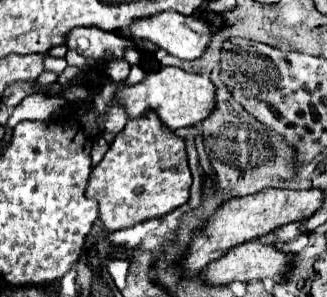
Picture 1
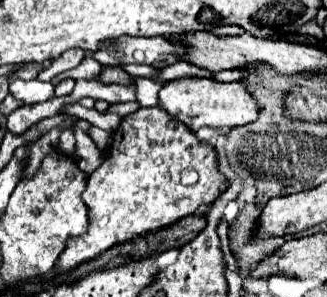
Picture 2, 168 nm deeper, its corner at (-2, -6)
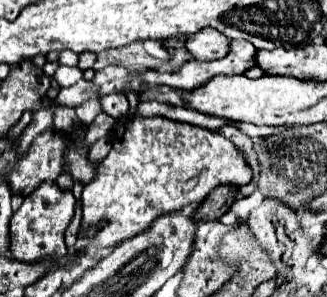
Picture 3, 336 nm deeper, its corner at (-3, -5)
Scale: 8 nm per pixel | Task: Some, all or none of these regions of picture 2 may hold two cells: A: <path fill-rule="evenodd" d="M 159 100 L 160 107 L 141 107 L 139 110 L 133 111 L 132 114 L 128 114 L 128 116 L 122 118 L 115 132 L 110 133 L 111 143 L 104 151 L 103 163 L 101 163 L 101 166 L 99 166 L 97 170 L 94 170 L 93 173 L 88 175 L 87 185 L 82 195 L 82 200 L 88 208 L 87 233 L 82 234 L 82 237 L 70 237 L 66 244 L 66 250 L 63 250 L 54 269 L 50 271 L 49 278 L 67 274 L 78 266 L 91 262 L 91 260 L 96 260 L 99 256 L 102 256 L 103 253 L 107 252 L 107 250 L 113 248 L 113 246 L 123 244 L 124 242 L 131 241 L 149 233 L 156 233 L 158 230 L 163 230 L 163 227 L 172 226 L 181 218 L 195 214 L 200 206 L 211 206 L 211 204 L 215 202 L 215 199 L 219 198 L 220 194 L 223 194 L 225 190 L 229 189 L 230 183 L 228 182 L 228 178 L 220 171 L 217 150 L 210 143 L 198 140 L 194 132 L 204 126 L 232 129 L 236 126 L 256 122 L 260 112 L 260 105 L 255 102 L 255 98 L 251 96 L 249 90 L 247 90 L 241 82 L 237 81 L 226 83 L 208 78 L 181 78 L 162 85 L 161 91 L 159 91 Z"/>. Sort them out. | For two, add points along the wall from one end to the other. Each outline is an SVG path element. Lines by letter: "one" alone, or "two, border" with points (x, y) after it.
A: two, border (160, 107), (177, 120), (194, 131)

